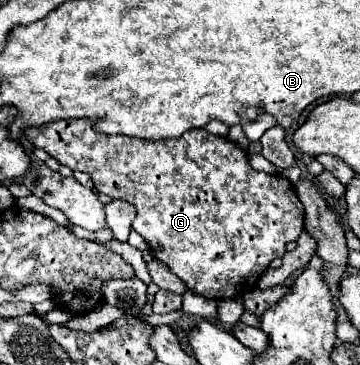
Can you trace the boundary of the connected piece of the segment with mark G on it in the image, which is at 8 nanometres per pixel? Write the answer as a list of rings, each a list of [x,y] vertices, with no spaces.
[[[74,119],[74,125],[42,125],[42,127],[30,127],[26,129],[26,137],[40,149],[46,149],[52,157],[56,157],[62,165],[68,165],[74,171],[84,171],[92,177],[94,181],[94,189],[98,193],[106,193],[110,197],[124,197],[126,201],[130,201],[138,211],[136,218],[132,223],[132,228],[136,229],[150,245],[152,255],[162,261],[164,265],[170,267],[170,271],[174,275],[178,275],[186,287],[192,293],[198,293],[206,299],[232,299],[232,297],[240,297],[248,291],[252,291],[252,287],[258,283],[258,279],[262,277],[262,273],[268,269],[270,261],[276,257],[282,257],[286,253],[286,243],[296,241],[304,229],[304,207],[296,197],[294,185],[290,181],[286,181],[282,175],[268,175],[262,171],[254,171],[248,165],[248,153],[244,149],[240,149],[236,143],[232,143],[226,137],[218,137],[208,133],[206,129],[192,129],[186,131],[180,139],[158,139],[158,141],[150,141],[150,139],[134,139],[134,137],[126,137],[126,135],[100,135],[96,131],[92,131],[92,121],[90,119]]]

